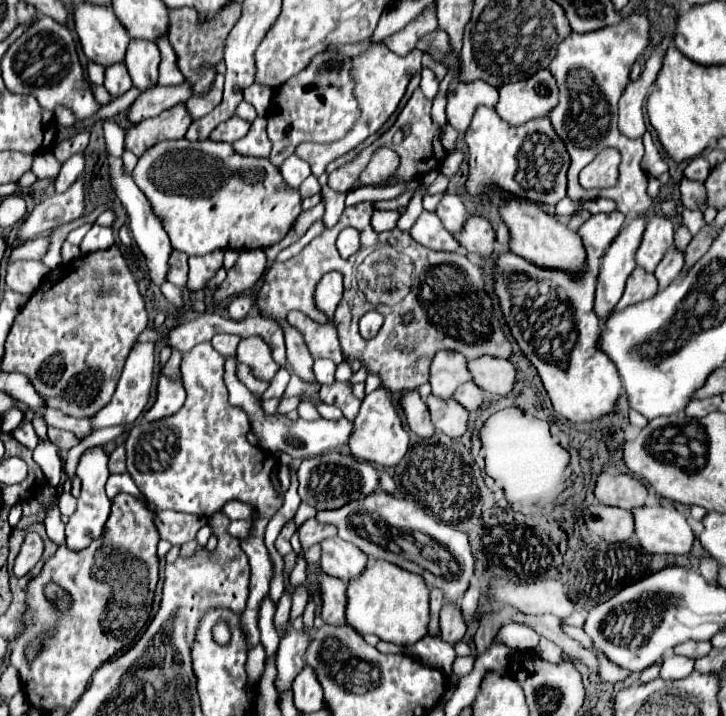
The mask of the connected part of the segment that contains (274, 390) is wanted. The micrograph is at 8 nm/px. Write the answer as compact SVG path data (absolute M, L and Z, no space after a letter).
M281 368L279 374L275 376L275 380L271 380L271 384L269 384L269 388L265 390L263 398L281 398L283 392L285 392L285 388L287 388L289 376L291 376L291 374L289 374L285 368Z

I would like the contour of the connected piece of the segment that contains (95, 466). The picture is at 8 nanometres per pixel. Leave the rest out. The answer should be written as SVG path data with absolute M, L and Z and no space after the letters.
M91 448L87 450L77 466L77 476L81 480L81 496L77 498L77 510L71 514L67 526L65 526L65 534L67 534L67 548L73 552L85 550L93 540L97 540L103 534L103 526L107 522L109 516L109 508L111 508L111 500L105 494L105 482L109 478L109 470L107 470L107 454L103 452L103 448Z

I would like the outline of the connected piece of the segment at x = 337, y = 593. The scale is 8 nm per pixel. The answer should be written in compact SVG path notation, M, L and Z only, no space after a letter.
M317 572L317 584L321 590L321 618L329 624L347 624L345 620L345 580L337 580L325 572Z

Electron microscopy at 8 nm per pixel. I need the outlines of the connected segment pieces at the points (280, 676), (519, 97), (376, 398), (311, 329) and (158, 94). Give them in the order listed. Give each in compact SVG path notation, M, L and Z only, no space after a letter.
M289 630L287 636L281 640L279 652L277 652L277 678L275 678L277 694L289 692L295 676L303 670L305 666L303 654L305 654L305 648L309 646L309 640L311 636L307 636L303 630L301 632Z
M541 70L525 80L501 86L495 110L507 124L521 126L531 118L545 116L553 106L557 106L557 84L549 70Z
M377 388L369 396L363 398L357 420L353 422L353 432L349 438L351 454L367 464L377 464L383 468L395 468L409 448L409 434L403 430L403 424L397 416L395 404L385 388Z
M289 312L287 320L293 328L297 328L301 332L301 336L303 336L313 358L343 360L341 346L337 340L337 332L331 324L317 324L301 312Z
M189 80L177 86L155 86L135 100L135 104L127 112L127 120L137 124L145 118L153 118L163 110L169 110L175 104L185 102L189 96L193 96L193 84Z

